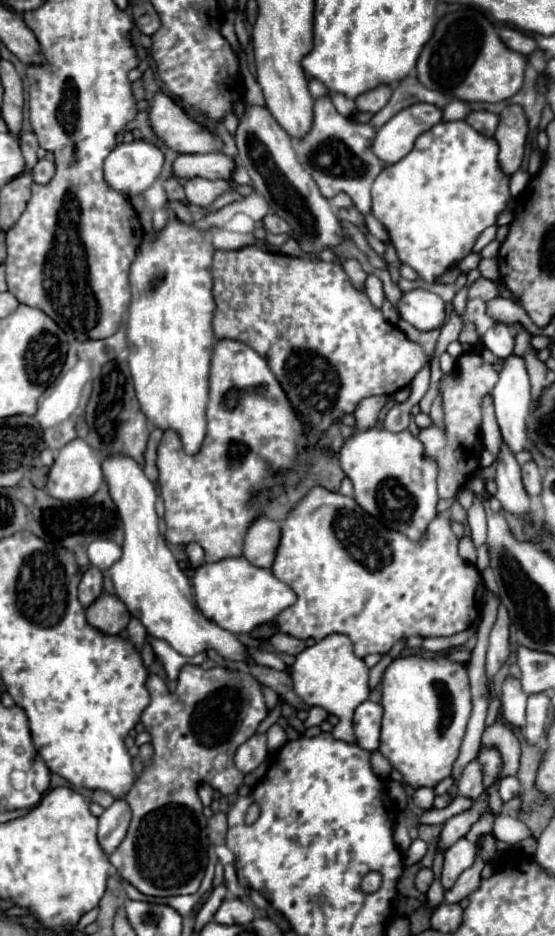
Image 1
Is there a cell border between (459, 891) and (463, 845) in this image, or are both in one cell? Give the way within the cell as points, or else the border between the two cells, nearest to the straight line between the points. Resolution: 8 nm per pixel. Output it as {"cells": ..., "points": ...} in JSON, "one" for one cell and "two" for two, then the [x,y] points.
{"cells":"two","points":[[446,891],[453,887],[457,878],[467,868],[471,868],[475,863],[476,857],[478,857]]}

